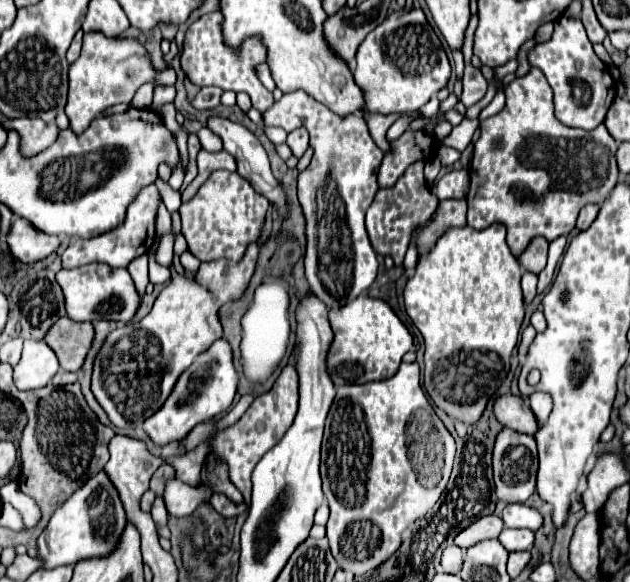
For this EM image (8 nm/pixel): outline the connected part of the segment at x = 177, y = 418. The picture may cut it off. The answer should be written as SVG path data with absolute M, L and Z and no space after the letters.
M225 339L215 341L211 349L201 353L195 359L195 363L179 377L165 405L143 423L143 431L149 435L149 439L155 445L181 441L195 425L225 413L225 409L231 405L237 391L237 377L239 377L239 371L233 367L233 361L231 361L231 345Z

